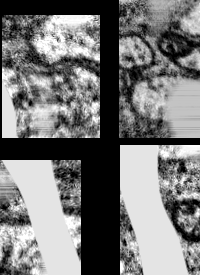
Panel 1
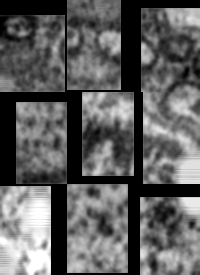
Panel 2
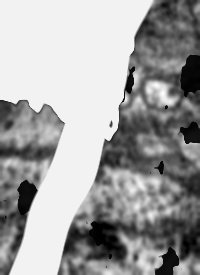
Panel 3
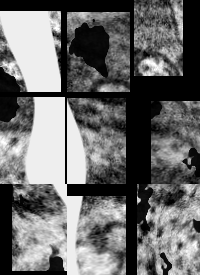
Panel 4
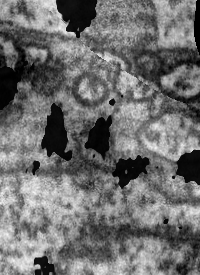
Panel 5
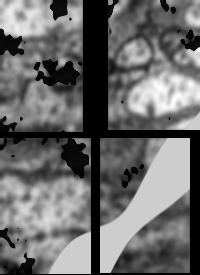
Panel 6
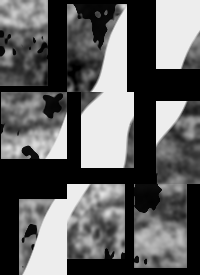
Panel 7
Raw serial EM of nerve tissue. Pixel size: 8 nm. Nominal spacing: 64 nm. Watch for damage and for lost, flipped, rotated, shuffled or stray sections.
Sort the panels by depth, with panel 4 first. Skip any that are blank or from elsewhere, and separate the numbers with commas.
4, 2, 7, 3, 5, 6, 1

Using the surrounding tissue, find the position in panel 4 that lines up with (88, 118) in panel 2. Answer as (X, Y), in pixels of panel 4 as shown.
(101, 176)

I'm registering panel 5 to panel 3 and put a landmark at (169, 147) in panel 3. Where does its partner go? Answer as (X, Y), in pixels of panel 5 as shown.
(142, 137)

